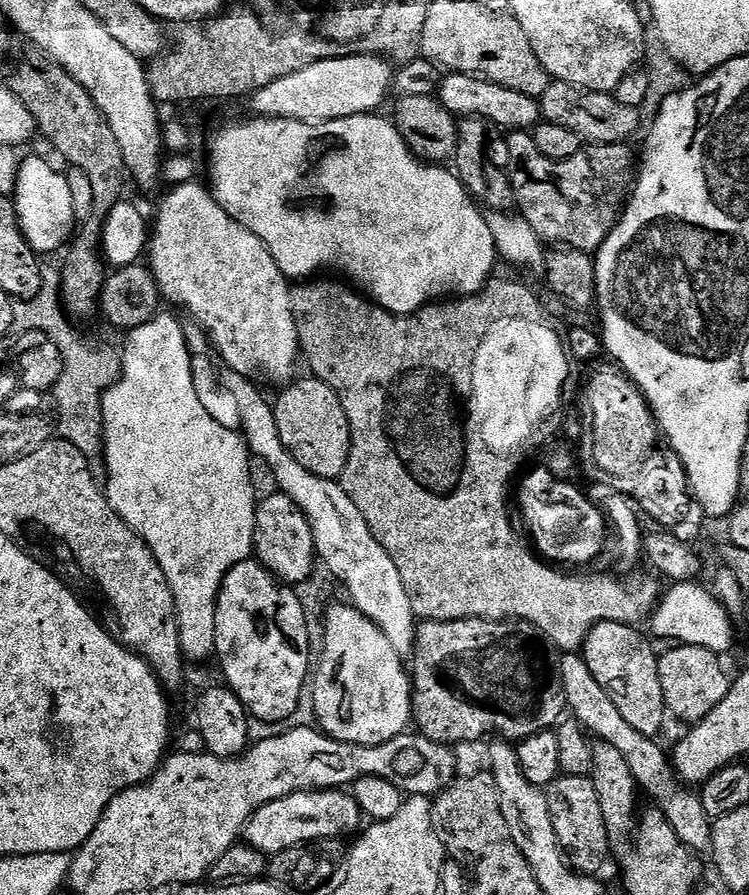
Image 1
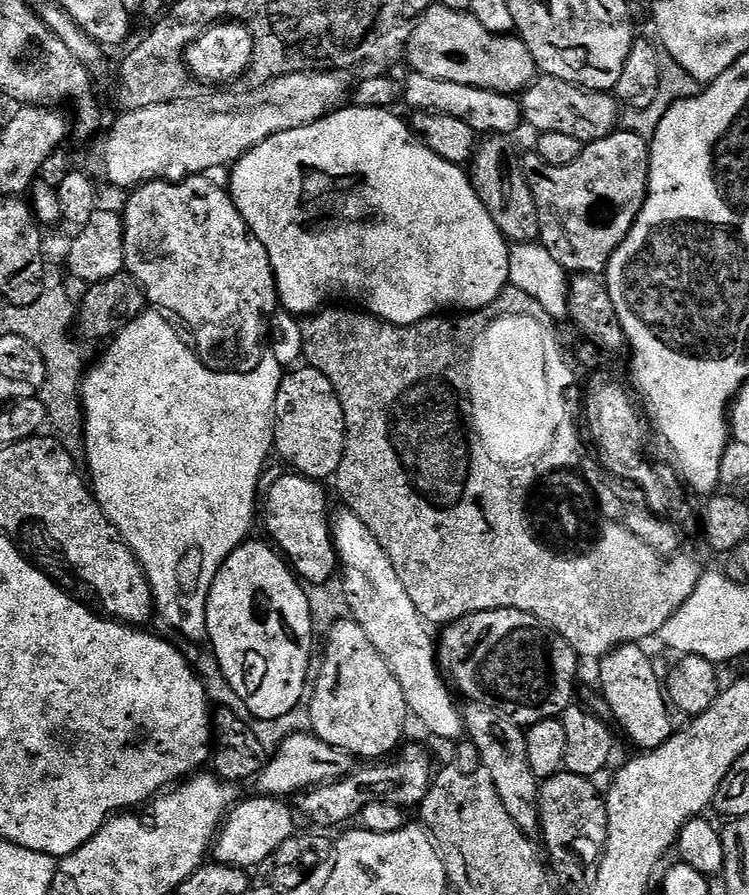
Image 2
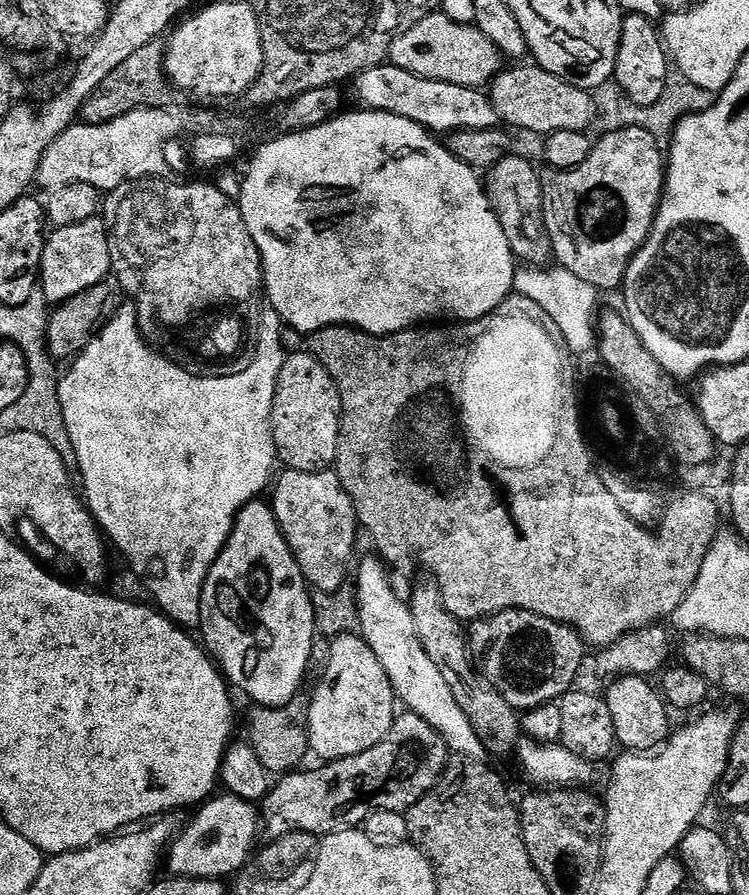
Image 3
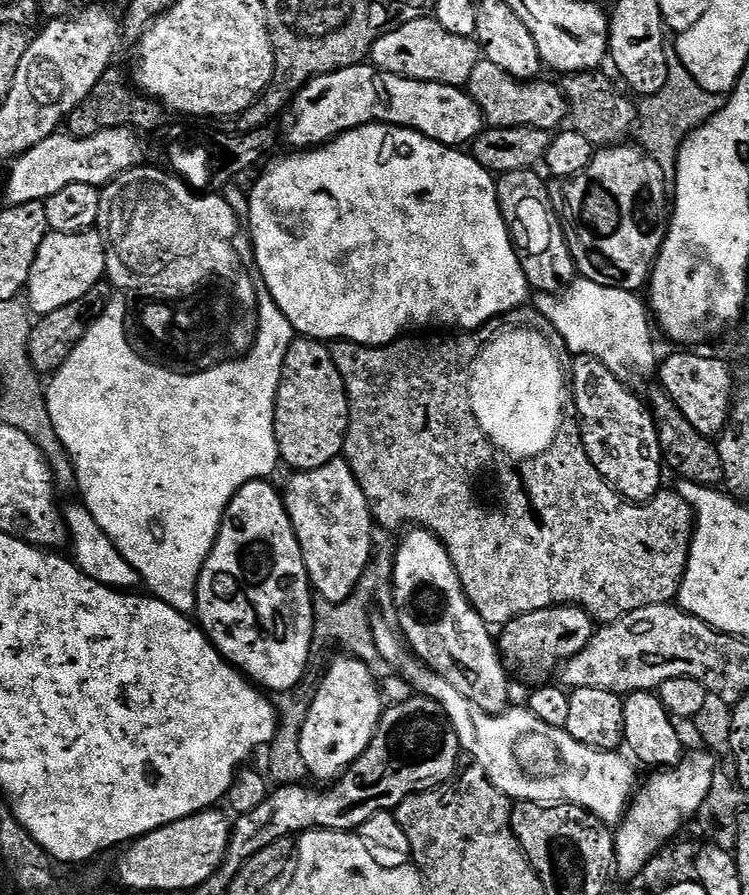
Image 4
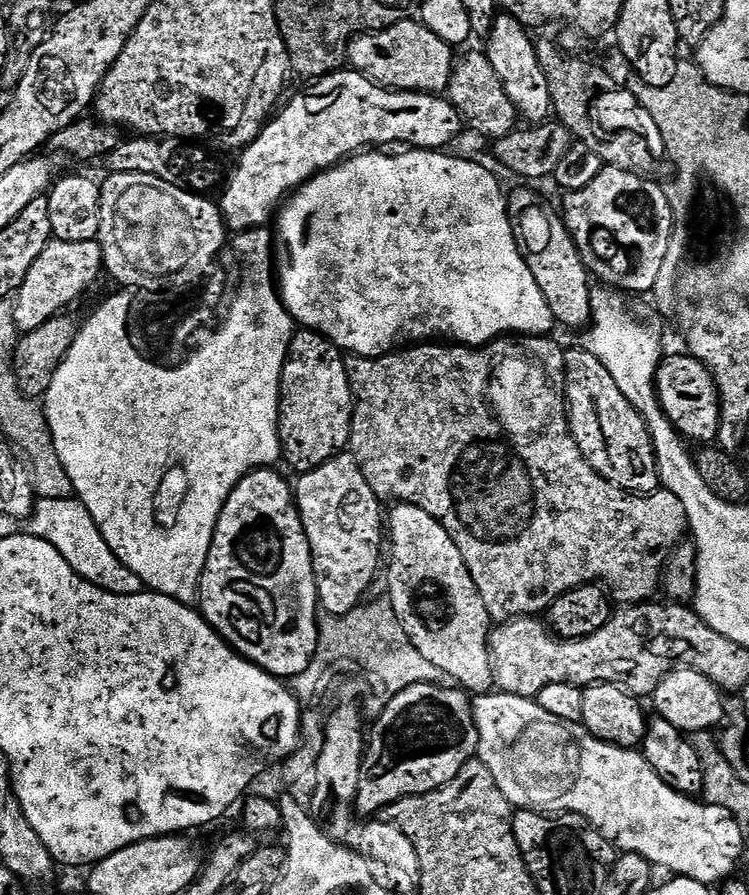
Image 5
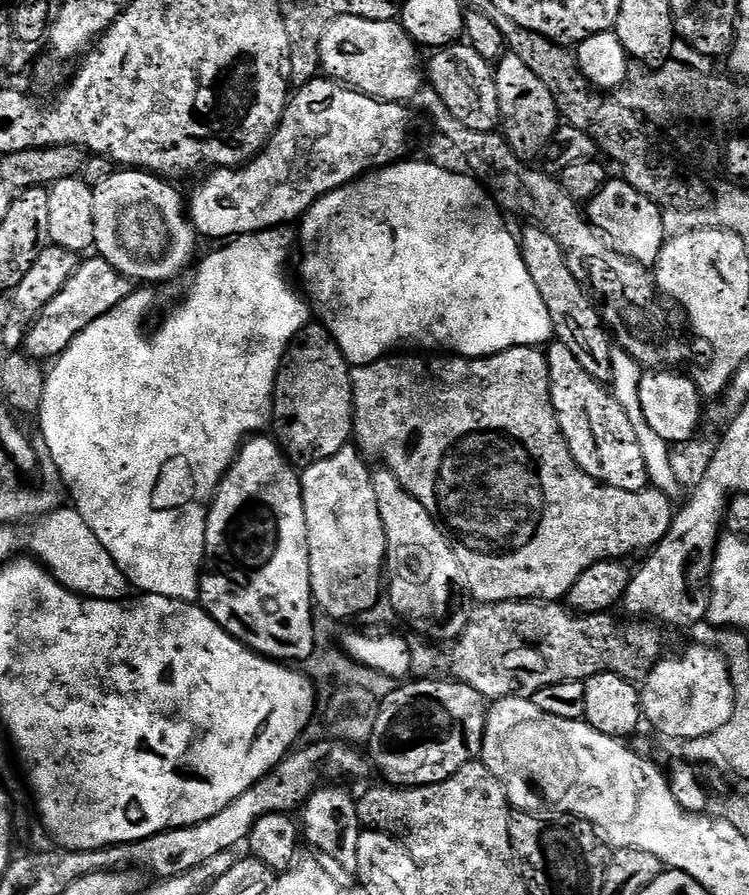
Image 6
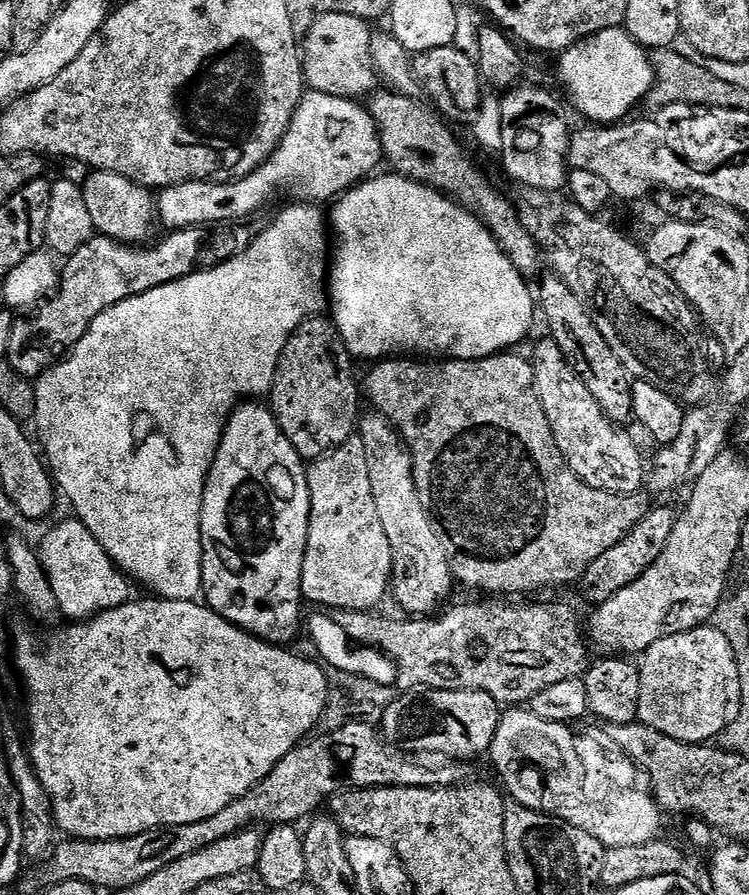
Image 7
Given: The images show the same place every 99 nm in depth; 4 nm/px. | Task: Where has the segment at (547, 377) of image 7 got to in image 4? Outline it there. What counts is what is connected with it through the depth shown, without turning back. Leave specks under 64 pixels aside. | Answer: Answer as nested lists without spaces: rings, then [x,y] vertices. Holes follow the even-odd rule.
[[[576,356],[576,369],[570,372],[570,392],[576,395],[576,412],[580,415],[578,435],[584,445],[590,462],[602,474],[604,481],[625,501],[634,504],[647,504],[661,491],[660,468],[662,469],[662,453],[660,439],[656,433],[656,418],[649,405],[644,404],[624,384],[619,384],[617,377],[601,360],[591,356]]]

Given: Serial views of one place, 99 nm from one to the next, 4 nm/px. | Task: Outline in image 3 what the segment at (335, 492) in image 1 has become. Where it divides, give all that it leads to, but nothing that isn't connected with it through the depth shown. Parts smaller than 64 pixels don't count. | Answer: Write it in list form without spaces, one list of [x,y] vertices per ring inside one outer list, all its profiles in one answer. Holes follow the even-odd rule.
[[[373,558],[364,561],[358,570],[357,578],[355,575],[354,591],[361,636],[386,670],[397,699],[409,711],[434,726],[442,734],[451,753],[457,757],[469,756],[475,760],[484,760],[486,753],[483,742],[476,737],[470,718],[466,718],[466,710],[462,710],[462,706],[458,704],[446,678],[439,673],[438,666],[435,666],[426,654],[418,638],[412,609],[405,599],[403,601],[398,597],[386,571],[387,567],[379,559]]]

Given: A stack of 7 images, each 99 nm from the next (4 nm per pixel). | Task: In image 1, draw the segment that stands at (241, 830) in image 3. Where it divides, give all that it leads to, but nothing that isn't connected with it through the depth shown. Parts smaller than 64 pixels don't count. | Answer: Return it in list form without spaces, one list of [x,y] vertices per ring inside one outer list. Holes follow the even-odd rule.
[[[325,788],[310,792],[295,792],[258,809],[248,819],[248,827],[244,829],[242,836],[250,846],[254,846],[271,858],[277,856],[279,852],[311,844],[314,840],[347,837],[347,832],[355,833],[361,827],[360,820],[362,821],[362,813],[358,802],[347,791]]]

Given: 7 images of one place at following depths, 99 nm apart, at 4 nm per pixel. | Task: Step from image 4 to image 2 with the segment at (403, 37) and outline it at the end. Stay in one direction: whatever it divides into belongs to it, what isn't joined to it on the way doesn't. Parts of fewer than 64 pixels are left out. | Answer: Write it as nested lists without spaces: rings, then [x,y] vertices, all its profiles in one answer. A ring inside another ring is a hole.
[[[440,3],[426,10],[418,22],[406,53],[412,72],[438,78],[438,82],[458,82],[458,86],[474,86],[498,94],[522,94],[538,79],[534,54],[526,42],[515,34],[494,34],[478,22],[471,12],[450,10]]]

